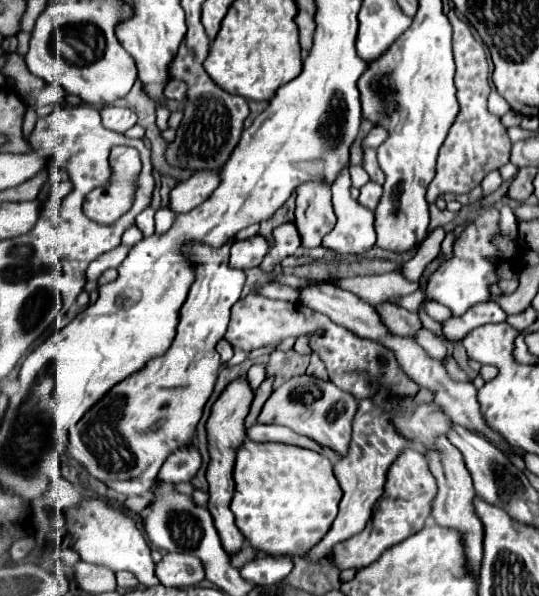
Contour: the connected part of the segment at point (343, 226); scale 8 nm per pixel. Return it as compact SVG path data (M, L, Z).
M344 168L331 186L331 201L333 211L337 215L337 225L333 227L331 233L325 235L323 245L335 249L337 253L357 253L357 255L361 255L375 243L375 229L373 229L375 215L371 213L371 209L363 207L361 203L351 197L349 184L352 184L349 171Z

